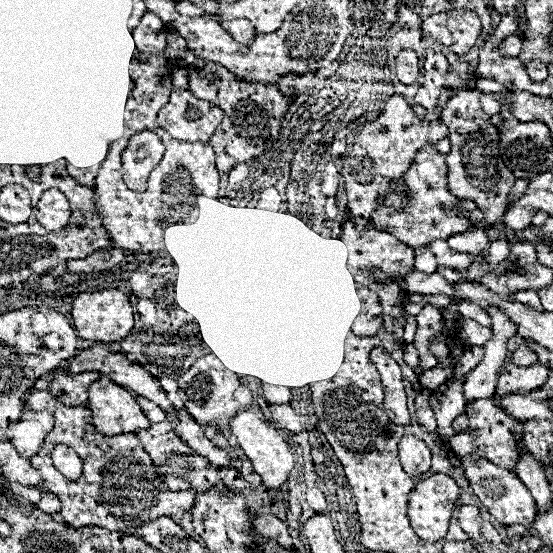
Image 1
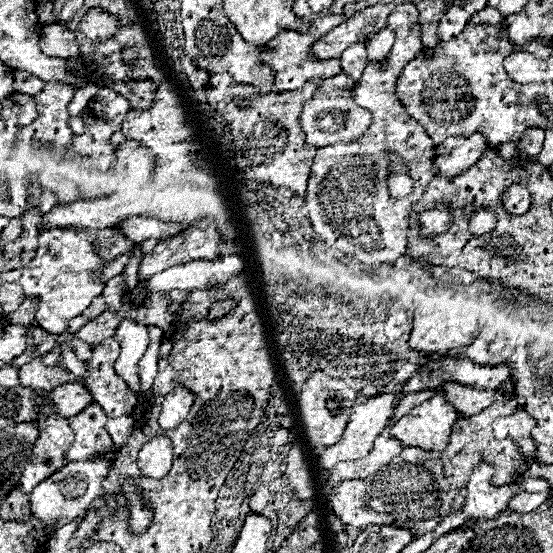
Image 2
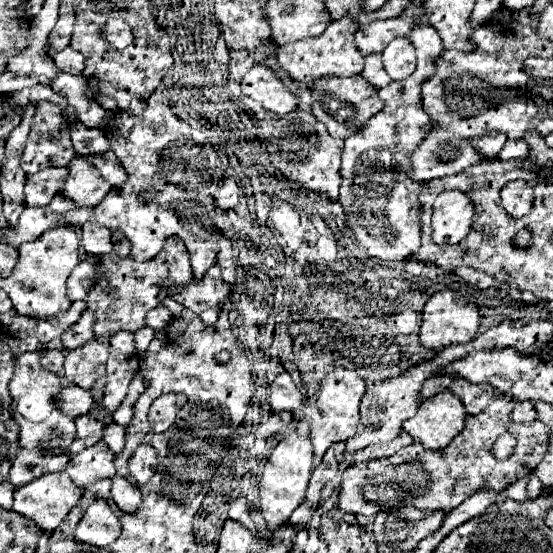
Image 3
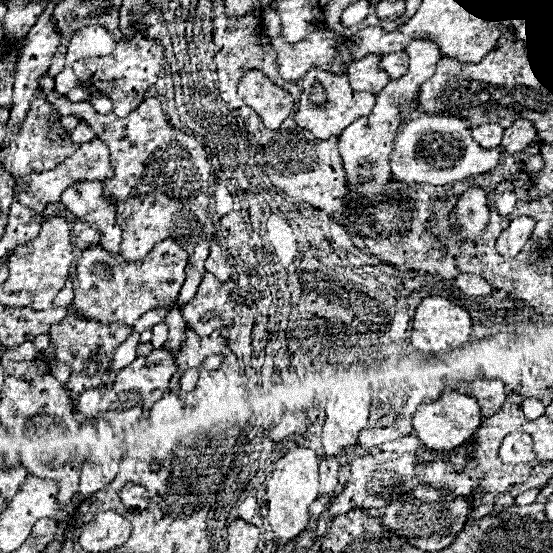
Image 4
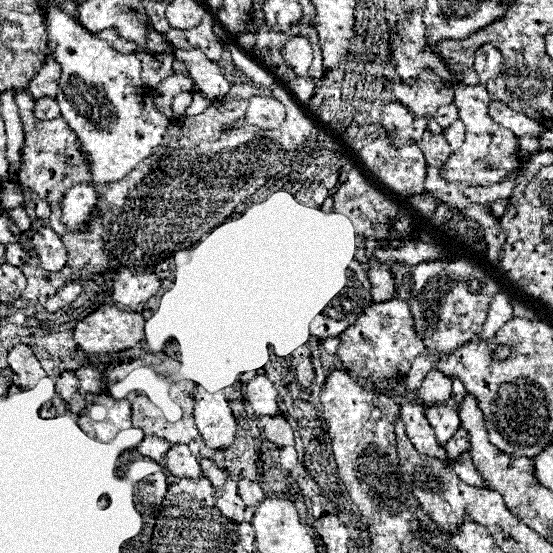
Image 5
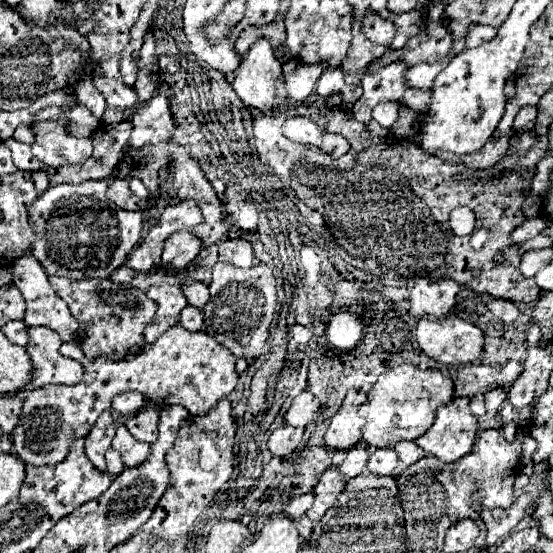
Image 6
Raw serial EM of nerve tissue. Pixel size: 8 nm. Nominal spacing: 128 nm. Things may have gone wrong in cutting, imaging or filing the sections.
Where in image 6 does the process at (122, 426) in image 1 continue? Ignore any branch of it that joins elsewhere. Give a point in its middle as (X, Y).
(450, 439)

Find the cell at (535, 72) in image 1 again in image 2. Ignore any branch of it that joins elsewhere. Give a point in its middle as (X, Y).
(25, 83)

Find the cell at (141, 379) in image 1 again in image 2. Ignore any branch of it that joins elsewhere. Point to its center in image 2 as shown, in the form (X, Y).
(433, 375)

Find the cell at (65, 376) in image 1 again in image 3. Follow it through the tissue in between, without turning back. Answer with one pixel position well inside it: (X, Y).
(477, 398)

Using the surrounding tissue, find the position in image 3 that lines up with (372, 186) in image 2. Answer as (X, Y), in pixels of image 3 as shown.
(393, 182)

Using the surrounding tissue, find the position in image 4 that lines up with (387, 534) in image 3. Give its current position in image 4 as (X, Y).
(397, 532)

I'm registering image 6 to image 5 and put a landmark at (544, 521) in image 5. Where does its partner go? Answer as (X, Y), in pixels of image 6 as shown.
(16, 531)

